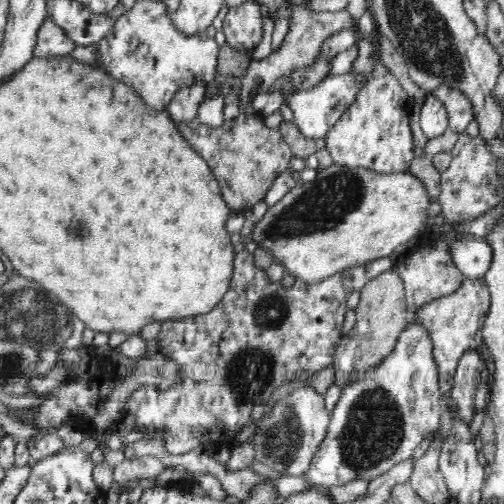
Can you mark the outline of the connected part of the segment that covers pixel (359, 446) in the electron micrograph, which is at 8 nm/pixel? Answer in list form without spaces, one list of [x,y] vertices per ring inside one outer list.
[[[409,317],[410,324],[399,332],[397,341],[389,355],[373,367],[366,368],[359,378],[349,382],[341,390],[339,400],[331,412],[325,439],[318,448],[311,467],[304,472],[310,486],[326,488],[342,486],[351,480],[368,480],[384,474],[392,466],[407,461],[416,446],[430,432],[437,431],[443,405],[440,404],[440,385],[438,385],[438,364],[434,361],[434,343],[430,339],[427,326]]]

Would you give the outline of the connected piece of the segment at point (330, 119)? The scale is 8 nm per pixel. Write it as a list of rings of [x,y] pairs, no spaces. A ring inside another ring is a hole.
[[[348,70],[339,75],[328,74],[316,86],[286,94],[284,98],[293,111],[293,120],[298,125],[300,133],[307,139],[317,139],[324,137],[344,112],[354,104],[364,84],[366,84],[366,76],[354,75],[354,72]]]

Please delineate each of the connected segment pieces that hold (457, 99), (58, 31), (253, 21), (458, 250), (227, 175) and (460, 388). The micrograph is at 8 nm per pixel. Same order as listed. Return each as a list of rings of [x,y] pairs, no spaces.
[[[447,85],[436,88],[432,94],[442,101],[448,111],[449,129],[464,133],[466,126],[474,120],[471,100],[462,91]]]
[[[46,18],[40,25],[37,34],[37,43],[34,54],[37,58],[68,55],[75,47],[63,28],[60,28],[52,19]]]
[[[244,2],[240,6],[229,8],[223,21],[225,42],[238,52],[247,52],[250,55],[260,44],[264,32],[262,26],[262,12],[256,4]]]
[[[464,233],[450,246],[450,257],[455,267],[468,279],[484,278],[492,263],[492,248],[483,237]]]
[[[240,112],[238,118],[225,120],[218,127],[199,122],[196,118],[188,124],[180,121],[177,129],[192,148],[206,159],[219,181],[223,200],[234,212],[252,210],[255,204],[264,201],[276,178],[289,170],[292,151],[282,138],[279,127],[268,128],[264,124],[264,116],[250,116]]]
[[[467,351],[458,360],[455,381],[451,390],[451,400],[455,400],[455,412],[466,424],[470,425],[474,418],[474,396],[480,384],[480,372],[485,363],[476,351]]]

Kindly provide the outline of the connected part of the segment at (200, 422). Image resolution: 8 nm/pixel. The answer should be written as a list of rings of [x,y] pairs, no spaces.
[[[245,249],[238,252],[228,292],[208,315],[202,316],[212,320],[170,321],[160,328],[160,334],[157,335],[160,344],[158,354],[180,365],[182,380],[180,384],[174,384],[166,390],[158,390],[156,386],[154,388],[140,386],[128,400],[128,404],[132,406],[136,426],[146,428],[146,438],[163,440],[166,452],[174,457],[198,449],[209,454],[223,446],[231,447],[232,438],[252,424],[252,410],[260,404],[266,404],[284,382],[288,380],[292,382],[302,372],[313,373],[332,365],[349,309],[348,296],[392,266],[393,262],[388,256],[376,258],[346,269],[346,290],[340,272],[314,283],[314,294],[298,294],[296,286],[292,286],[290,288],[292,294],[288,294],[288,288],[282,288],[280,282],[268,282],[266,272],[254,266],[254,254]]]

